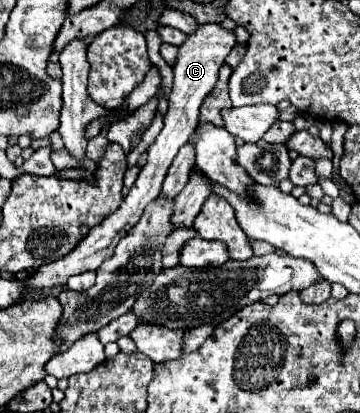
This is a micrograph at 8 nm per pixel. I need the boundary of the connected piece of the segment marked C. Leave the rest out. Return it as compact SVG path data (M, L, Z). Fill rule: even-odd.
M201 24L193 34L187 34L185 42L179 46L179 54L177 54L177 60L175 60L175 66L173 66L175 80L173 80L173 90L169 94L167 114L163 118L163 129L161 134L157 136L157 140L151 144L151 148L147 150L147 162L141 168L133 188L123 198L121 206L113 214L109 214L101 224L93 226L89 230L89 234L77 244L77 248L73 252L69 252L65 258L59 258L55 262L41 266L37 272L31 274L31 280L27 282L27 286L51 288L51 286L57 286L57 284L65 284L69 276L81 274L81 272L87 272L87 270L97 270L97 266L101 266L101 262L105 258L113 256L117 242L125 234L129 234L129 230L139 222L145 206L159 196L161 178L165 178L165 170L169 170L173 158L177 156L177 150L193 134L193 126L197 126L197 122L199 122L201 102L213 90L213 86L217 82L219 68L223 66L225 56L231 52L235 42L237 42L235 34L231 30L225 30L221 24Z

